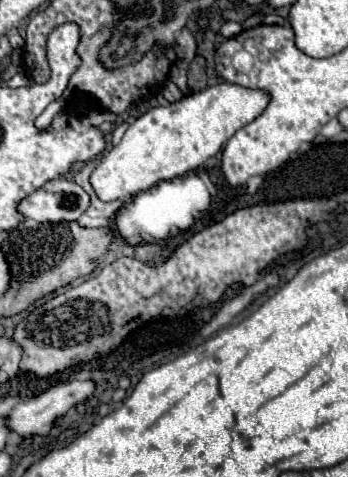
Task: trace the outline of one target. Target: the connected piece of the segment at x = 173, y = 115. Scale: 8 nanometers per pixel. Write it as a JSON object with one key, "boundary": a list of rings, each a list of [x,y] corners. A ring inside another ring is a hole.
{"boundary":[[[219,82],[203,92],[183,96],[169,106],[151,108],[127,128],[121,142],[113,146],[91,172],[89,182],[97,198],[103,202],[127,200],[161,180],[197,170],[203,160],[215,156],[239,128],[253,122],[265,110],[267,102],[269,96],[261,90]]]}

